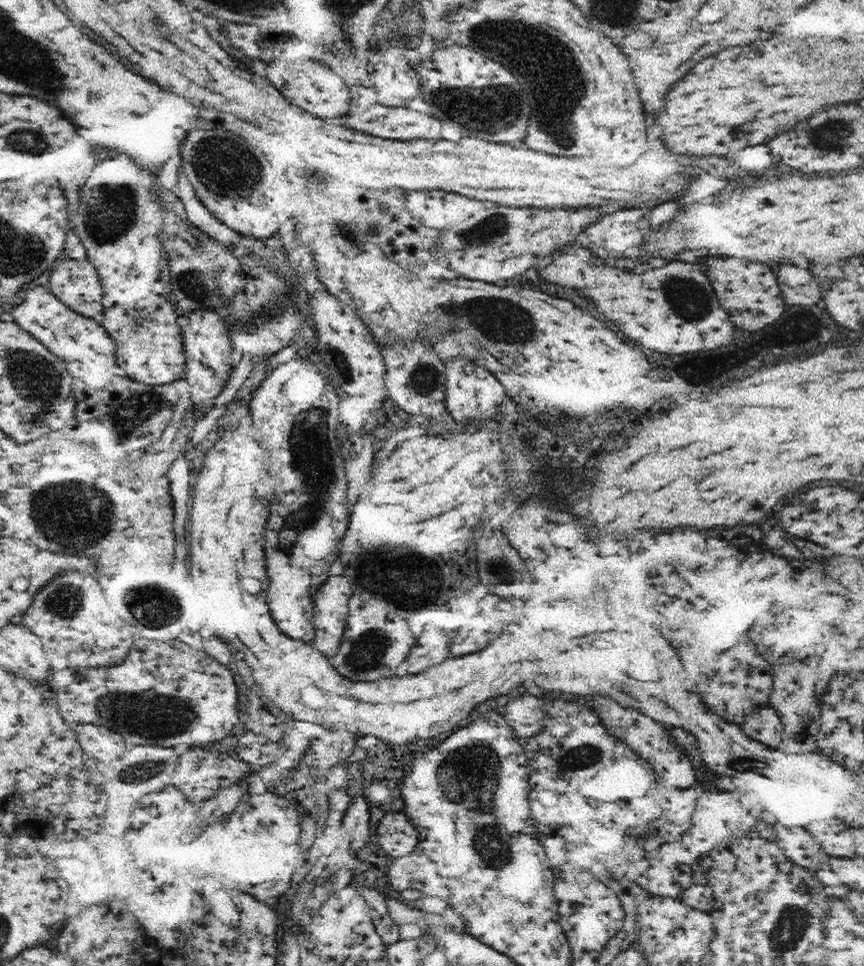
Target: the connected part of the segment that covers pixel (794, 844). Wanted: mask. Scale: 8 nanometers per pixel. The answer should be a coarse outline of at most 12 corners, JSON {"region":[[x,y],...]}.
{"region":[[772,824],[796,864],[817,873],[833,856],[809,828]]}

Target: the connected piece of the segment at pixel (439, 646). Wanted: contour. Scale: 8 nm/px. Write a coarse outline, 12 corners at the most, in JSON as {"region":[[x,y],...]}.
{"region":[[425,630],[403,674],[423,673],[448,659],[449,638]]}

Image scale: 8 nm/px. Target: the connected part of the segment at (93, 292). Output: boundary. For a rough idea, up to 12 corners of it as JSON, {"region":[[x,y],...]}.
{"region":[[88,258],[62,259],[48,287],[69,309],[101,319],[109,305]]}

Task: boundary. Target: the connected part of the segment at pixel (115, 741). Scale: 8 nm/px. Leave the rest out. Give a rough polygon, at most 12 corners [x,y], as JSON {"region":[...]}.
{"region":[[92,723],[72,724],[88,759],[118,757],[120,733]]}

